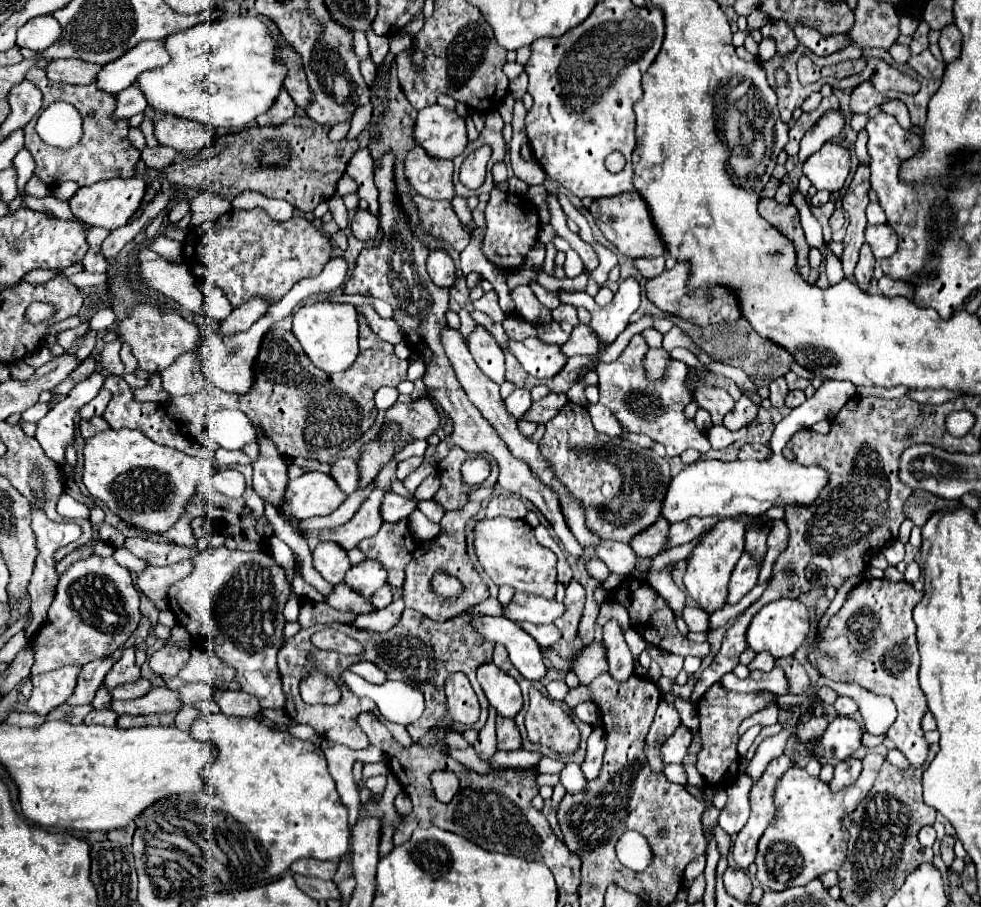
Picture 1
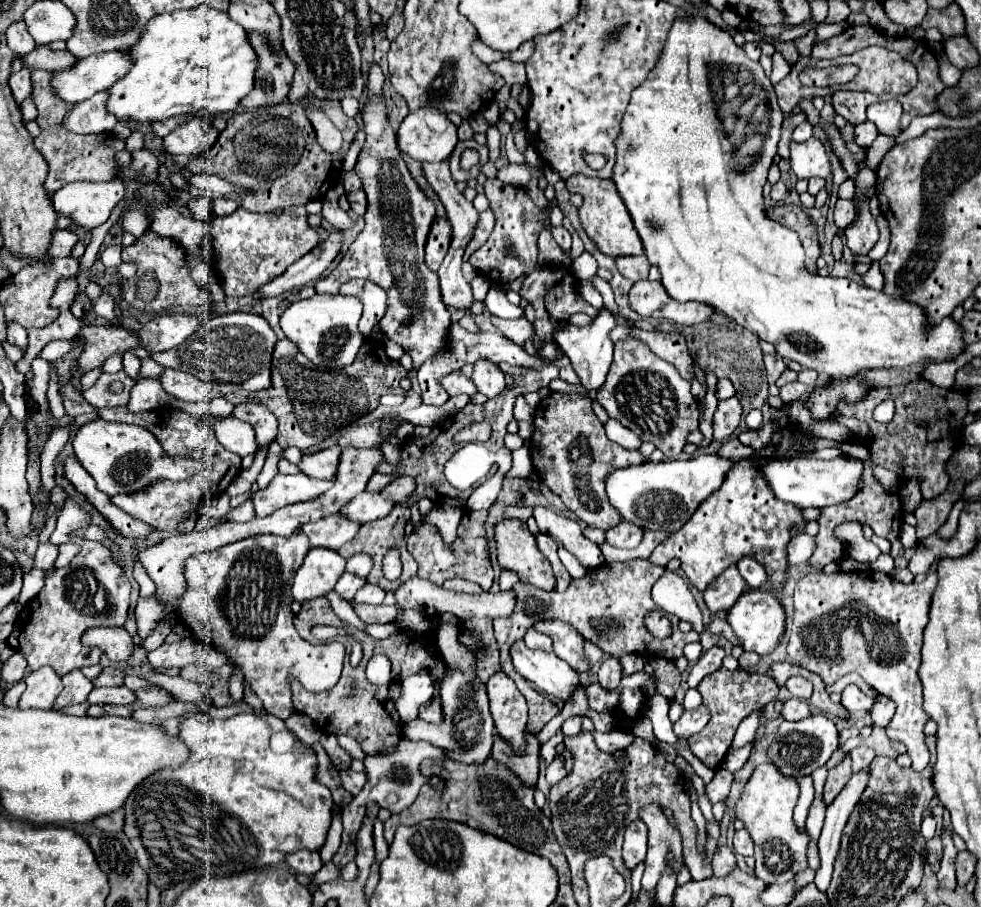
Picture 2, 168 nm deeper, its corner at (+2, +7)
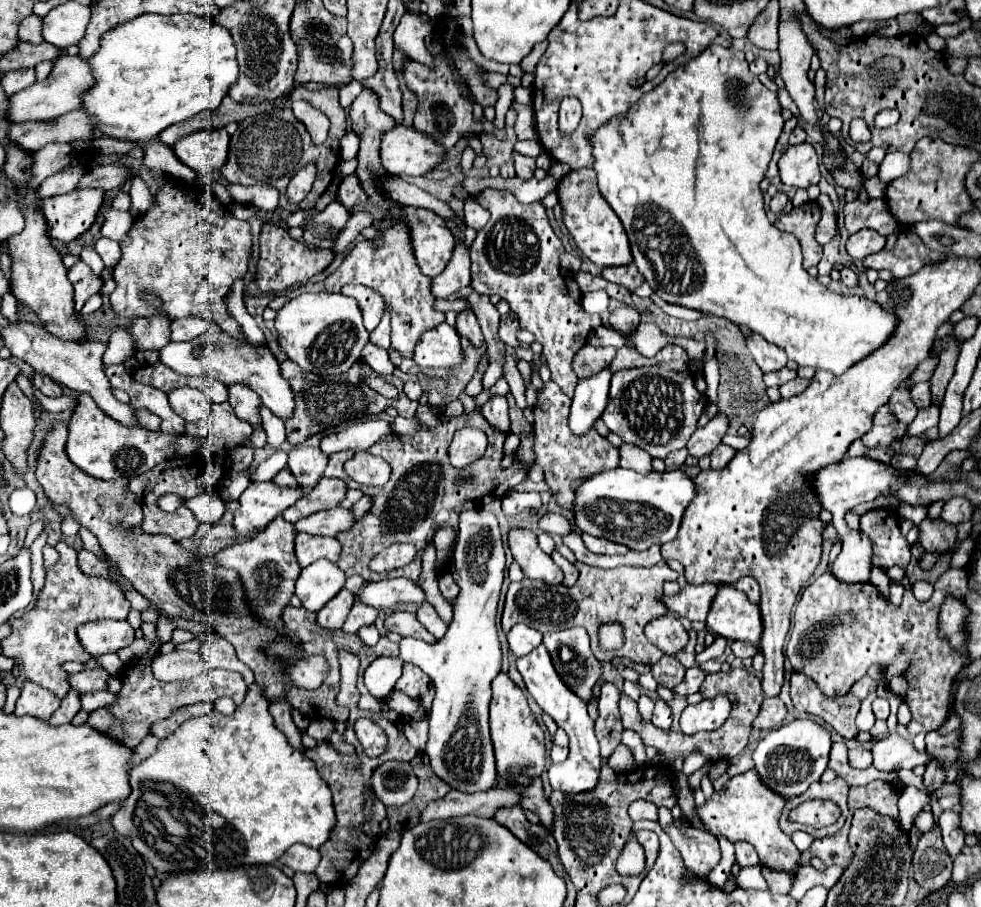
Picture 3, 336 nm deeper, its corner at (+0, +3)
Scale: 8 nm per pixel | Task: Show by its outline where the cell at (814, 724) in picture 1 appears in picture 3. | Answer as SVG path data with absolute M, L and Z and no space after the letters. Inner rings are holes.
M767 698L761 704L761 710L755 718L753 728L755 730L771 730L783 724L783 718L787 716L787 708L779 698Z

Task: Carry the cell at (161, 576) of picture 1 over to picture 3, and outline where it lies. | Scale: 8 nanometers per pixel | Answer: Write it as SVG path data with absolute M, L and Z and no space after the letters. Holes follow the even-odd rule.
M141 624L141 630L145 634L145 640L151 642L151 654L143 654L143 658L137 658L137 662L125 664L125 668L119 676L123 686L117 692L117 700L107 708L99 708L99 710L93 710L89 714L87 724L91 728L127 744L127 746L137 746L149 734L151 726L157 720L171 716L171 712L181 708L181 706L189 706L189 704L197 704L197 702L215 702L217 698L223 698L223 696L229 696L231 700L235 700L235 704L243 702L243 698L247 694L247 684L239 672L209 670L209 672L197 676L195 680L171 682L171 684L155 680L155 676L151 672L151 658L155 658L155 654L159 654L159 648L163 642L159 642L159 636L155 634L153 624ZM101 714L107 716L105 722L99 718Z

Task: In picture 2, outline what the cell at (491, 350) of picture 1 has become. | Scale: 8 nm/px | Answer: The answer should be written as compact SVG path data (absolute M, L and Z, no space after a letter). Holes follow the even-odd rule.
M483 358L475 362L475 370L473 370L471 380L475 382L477 390L489 398L497 396L507 386L503 370L495 362L489 362Z

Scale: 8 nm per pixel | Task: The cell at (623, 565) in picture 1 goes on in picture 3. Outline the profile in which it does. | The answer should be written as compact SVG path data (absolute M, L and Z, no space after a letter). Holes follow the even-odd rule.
M545 512L541 518L539 518L539 528L543 532L549 532L549 534L559 534L559 536L565 536L569 532L577 532L577 528L565 520L563 516L559 514L553 514L553 512Z

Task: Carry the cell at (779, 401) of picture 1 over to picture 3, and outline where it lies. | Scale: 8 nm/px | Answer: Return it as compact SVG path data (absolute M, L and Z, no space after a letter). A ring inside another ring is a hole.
M751 334L745 340L747 348L753 354L753 360L761 366L763 372L777 372L787 364L787 354L783 354L777 346L771 346L767 340L759 338L757 334Z

